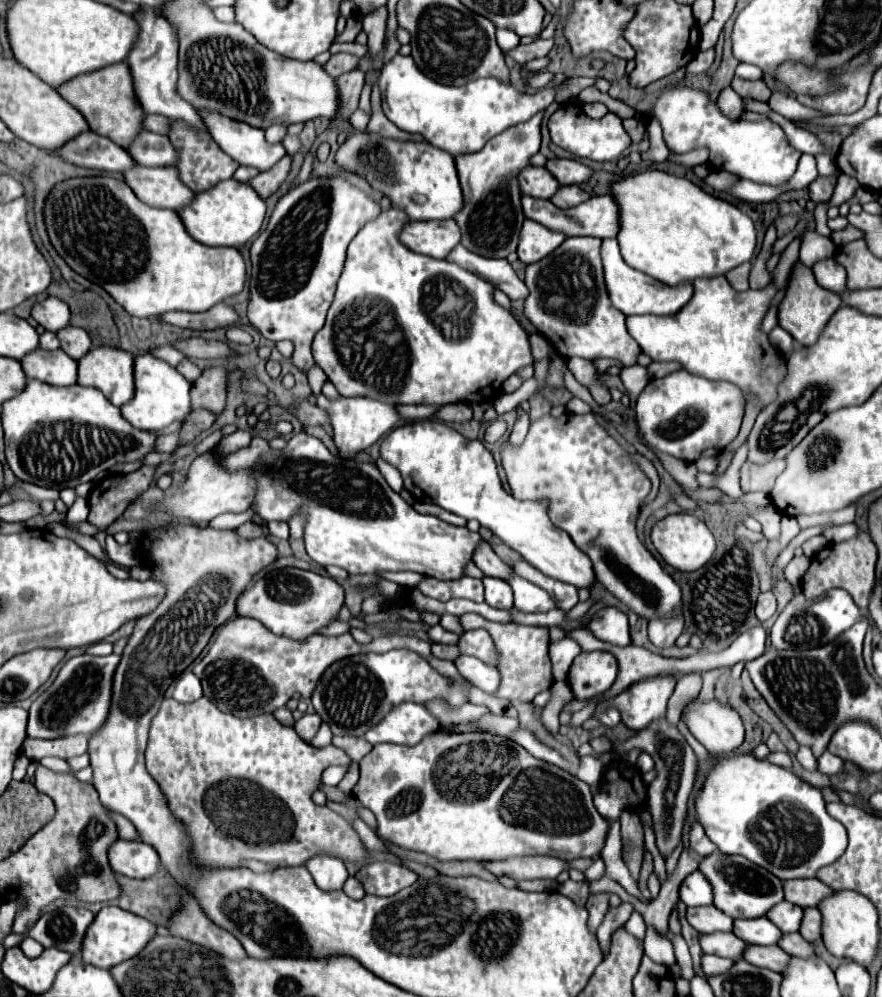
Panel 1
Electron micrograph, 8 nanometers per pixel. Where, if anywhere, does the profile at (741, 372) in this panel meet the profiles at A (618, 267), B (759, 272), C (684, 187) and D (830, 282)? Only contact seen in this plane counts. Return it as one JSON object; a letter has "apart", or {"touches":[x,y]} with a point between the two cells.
{"A":{"touches":[665,314]},"B":{"touches":[760,288]},"C":{"touches":[708,277]},"D":"apart"}

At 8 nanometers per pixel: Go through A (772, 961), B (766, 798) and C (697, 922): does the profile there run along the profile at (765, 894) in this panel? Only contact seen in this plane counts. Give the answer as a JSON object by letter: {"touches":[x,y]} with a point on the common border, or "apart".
{"A":"apart","B":{"touches":[752,862]},"C":{"touches":[722,911]}}

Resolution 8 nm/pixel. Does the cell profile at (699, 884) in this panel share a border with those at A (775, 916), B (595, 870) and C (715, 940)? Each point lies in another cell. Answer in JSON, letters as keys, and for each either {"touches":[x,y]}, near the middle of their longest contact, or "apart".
{"A":"apart","B":"apart","C":"apart"}

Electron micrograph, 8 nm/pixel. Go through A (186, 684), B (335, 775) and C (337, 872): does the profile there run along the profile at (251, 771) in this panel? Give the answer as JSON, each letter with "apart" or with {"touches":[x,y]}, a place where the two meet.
{"A":{"touches":[186,702]},"B":{"touches":[329,766]},"C":{"touches":[326,855]}}

